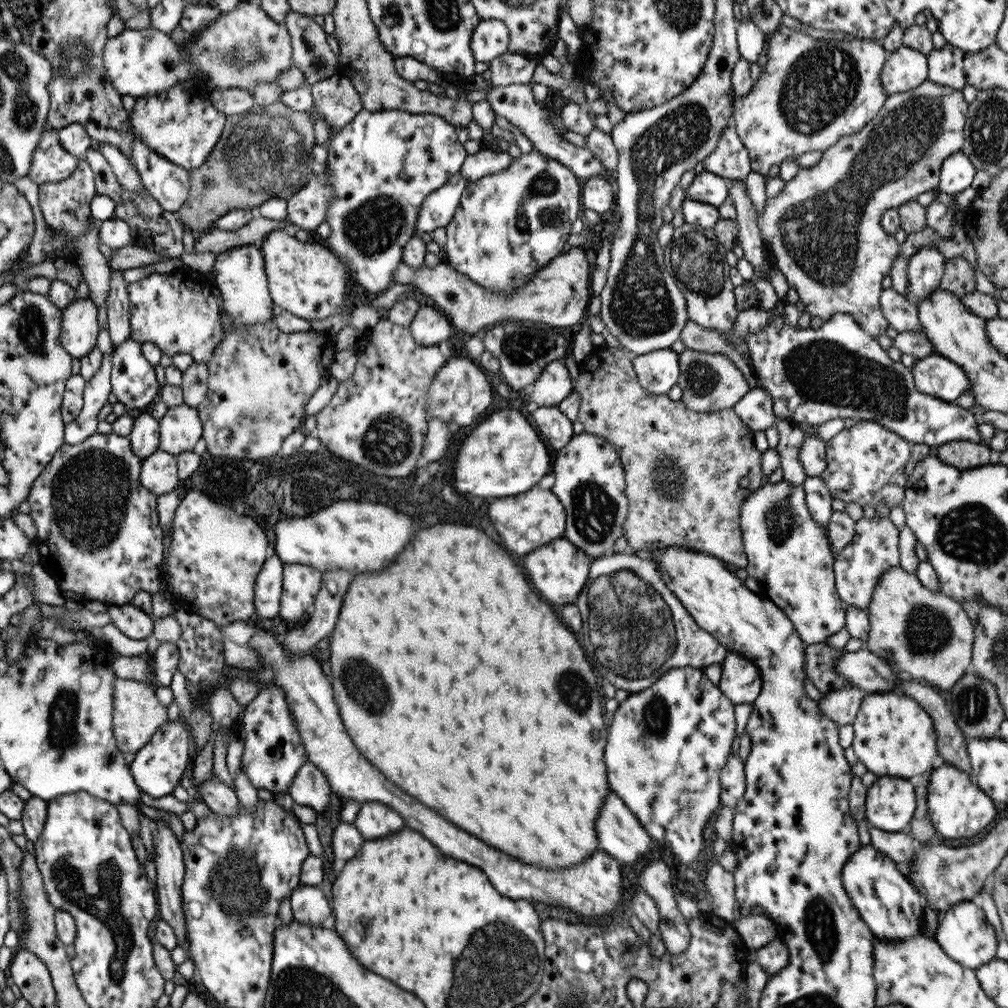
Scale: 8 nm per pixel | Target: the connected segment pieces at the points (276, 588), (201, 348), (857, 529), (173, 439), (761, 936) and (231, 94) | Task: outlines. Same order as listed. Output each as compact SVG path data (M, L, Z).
M275 556L263 561L253 586L253 604L255 604L255 618L269 618L277 620L280 608L282 590L282 565Z
M181 266L176 272L151 273L126 286L128 294L129 337L139 344L151 343L160 350L160 354L173 356L175 353L188 354L195 362L208 363L216 344L222 339L225 328L219 322L221 306L219 298L211 295L212 282L203 272Z
M861 517L854 521L854 535L842 551L834 554L832 571L835 591L849 607L867 610L871 593L879 577L891 567L898 566L898 530L887 517Z
M185 403L166 407L158 420L158 448L172 454L191 451L202 436L201 421L196 408Z
M746 915L731 921L731 926L736 930L740 939L750 949L759 949L771 942L775 937L774 925L761 915Z
M239 88L212 89L209 93L210 108L225 117L247 112L254 105L251 92Z

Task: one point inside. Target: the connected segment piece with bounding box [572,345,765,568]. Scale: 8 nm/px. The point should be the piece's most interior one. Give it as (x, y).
(681, 468)

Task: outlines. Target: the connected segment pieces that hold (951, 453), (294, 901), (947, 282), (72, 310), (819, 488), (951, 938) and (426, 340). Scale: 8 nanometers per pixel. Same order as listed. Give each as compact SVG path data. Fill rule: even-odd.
M953 441L939 445L936 449L936 457L941 462L958 469L972 469L994 461L994 452L983 443Z
M299 884L291 891L289 903L292 920L308 926L320 926L331 914L329 904L319 887Z
M963 256L945 259L943 274L940 278L940 290L949 291L961 298L975 291L973 271Z
M77 297L61 310L59 340L67 354L80 359L95 347L99 324L96 308L89 298Z
M807 476L800 484L805 495L805 506L808 508L811 518L823 529L831 516L831 495L818 476Z
M970 900L958 902L943 913L938 919L933 939L951 960L971 969L995 958L995 948L999 940L995 937L993 927L984 919L981 907L977 907Z
M419 306L408 329L413 340L421 346L437 345L441 340L447 340L451 332L448 319L435 307Z

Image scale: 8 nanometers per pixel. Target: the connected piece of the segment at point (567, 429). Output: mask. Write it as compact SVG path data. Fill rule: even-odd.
M557 405L537 407L529 416L530 422L552 453L563 448L574 435L571 430L572 422Z

